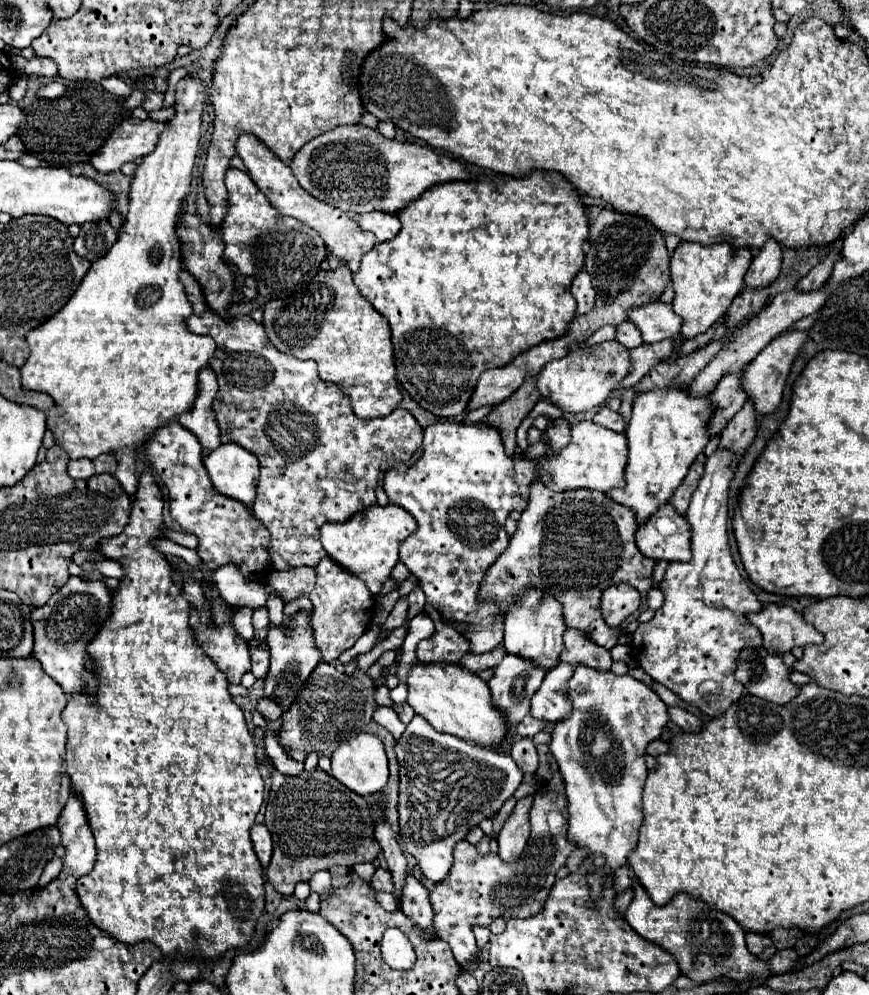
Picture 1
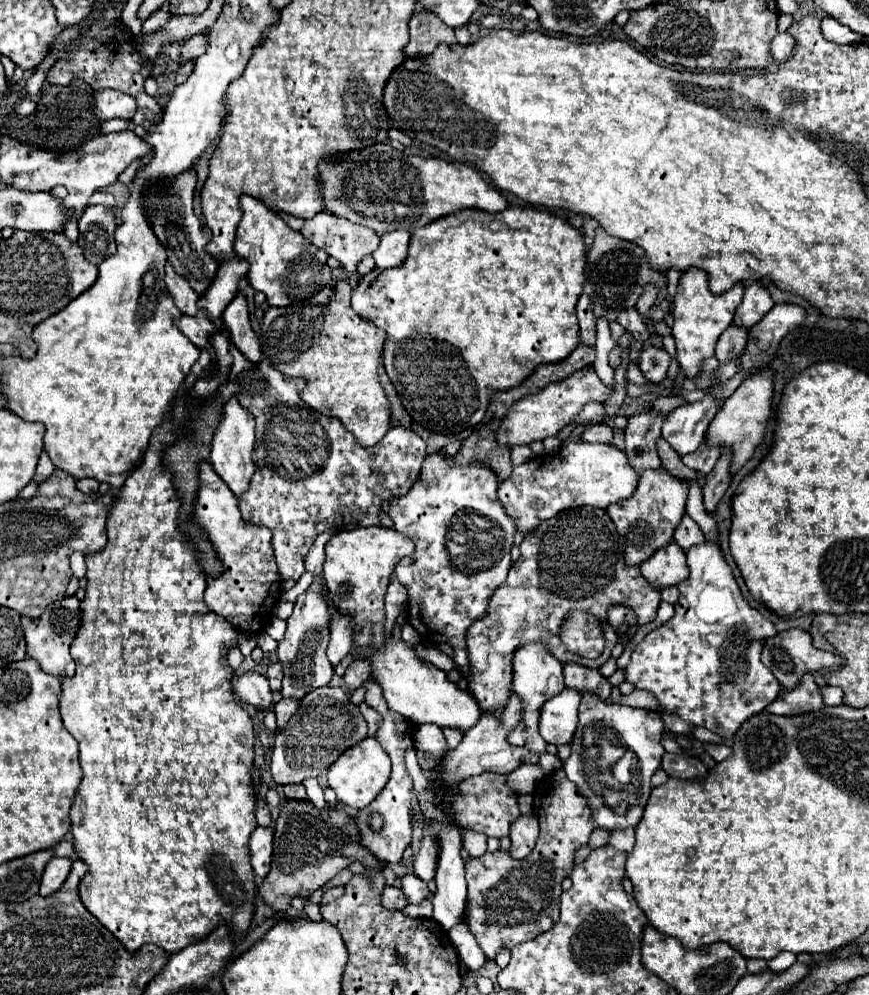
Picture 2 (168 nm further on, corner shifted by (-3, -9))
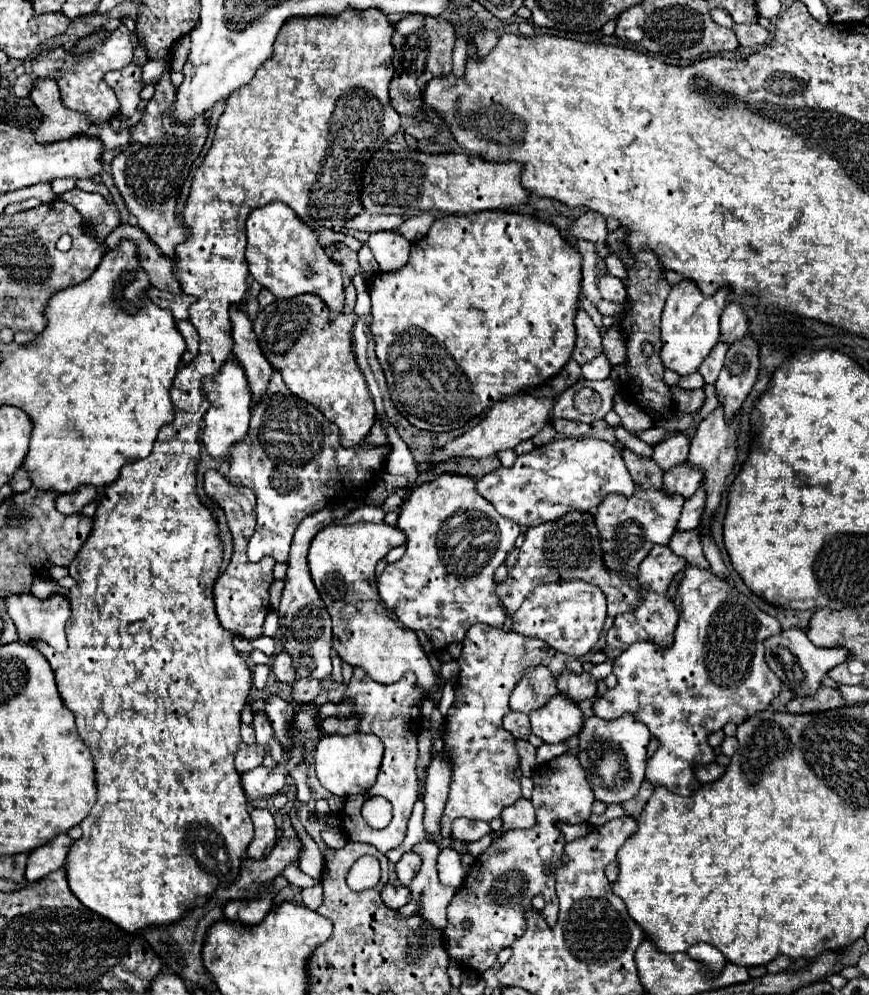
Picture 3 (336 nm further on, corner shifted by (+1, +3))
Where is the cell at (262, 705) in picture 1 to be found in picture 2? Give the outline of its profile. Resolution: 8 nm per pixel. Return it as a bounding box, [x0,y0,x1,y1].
[275,699,299,729]

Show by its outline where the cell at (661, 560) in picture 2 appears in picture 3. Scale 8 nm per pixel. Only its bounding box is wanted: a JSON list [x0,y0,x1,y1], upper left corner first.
[603,545,687,659]

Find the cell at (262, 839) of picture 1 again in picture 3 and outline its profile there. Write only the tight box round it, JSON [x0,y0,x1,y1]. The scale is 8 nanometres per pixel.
[247,809,277,859]

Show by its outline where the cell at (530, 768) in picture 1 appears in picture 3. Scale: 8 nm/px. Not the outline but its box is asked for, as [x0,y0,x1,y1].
[511,665,559,715]

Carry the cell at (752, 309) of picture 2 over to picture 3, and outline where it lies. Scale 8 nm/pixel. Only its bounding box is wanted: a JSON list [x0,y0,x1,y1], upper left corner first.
[721,303,749,343]

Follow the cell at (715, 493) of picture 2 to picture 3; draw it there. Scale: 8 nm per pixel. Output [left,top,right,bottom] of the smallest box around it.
[677,481,707,531]

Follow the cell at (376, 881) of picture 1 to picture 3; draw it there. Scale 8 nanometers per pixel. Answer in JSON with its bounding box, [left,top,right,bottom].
[381,883,411,909]

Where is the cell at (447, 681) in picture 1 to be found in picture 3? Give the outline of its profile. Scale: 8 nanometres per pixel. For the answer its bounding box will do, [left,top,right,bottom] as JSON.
[309,523,439,699]

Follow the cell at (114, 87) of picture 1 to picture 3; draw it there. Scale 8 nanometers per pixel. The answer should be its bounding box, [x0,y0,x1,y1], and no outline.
[33,19,133,123]

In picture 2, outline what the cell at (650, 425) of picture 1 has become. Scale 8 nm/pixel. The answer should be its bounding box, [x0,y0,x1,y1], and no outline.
[607,467,689,565]

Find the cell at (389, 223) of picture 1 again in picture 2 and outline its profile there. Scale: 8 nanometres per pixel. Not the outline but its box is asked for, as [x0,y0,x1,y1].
[373,231,411,269]

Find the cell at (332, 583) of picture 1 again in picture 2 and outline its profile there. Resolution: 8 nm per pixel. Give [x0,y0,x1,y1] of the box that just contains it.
[327,605,353,665]

